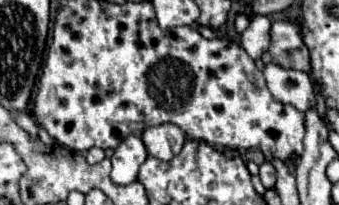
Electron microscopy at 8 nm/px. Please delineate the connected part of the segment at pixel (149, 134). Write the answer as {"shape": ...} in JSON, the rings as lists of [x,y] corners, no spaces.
{"shape":[[[172,123],[148,127],[142,133],[142,141],[146,143],[148,153],[162,161],[170,161],[174,155],[178,155],[178,151],[184,145],[184,139],[186,139],[184,131]]]}

